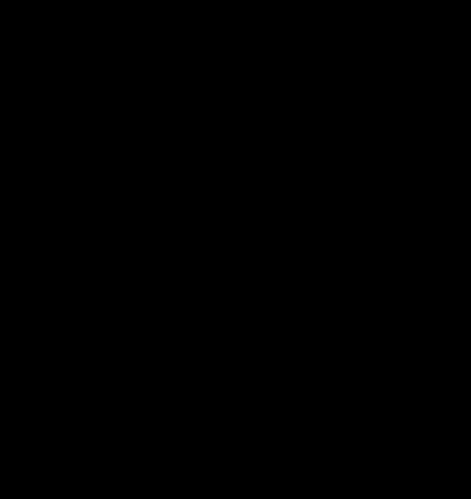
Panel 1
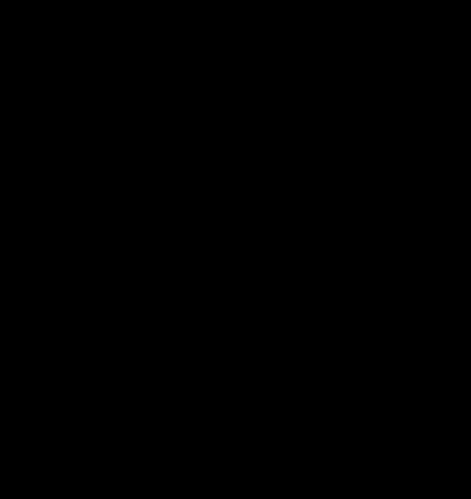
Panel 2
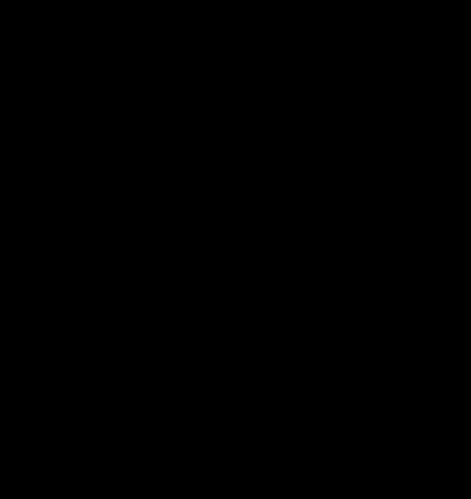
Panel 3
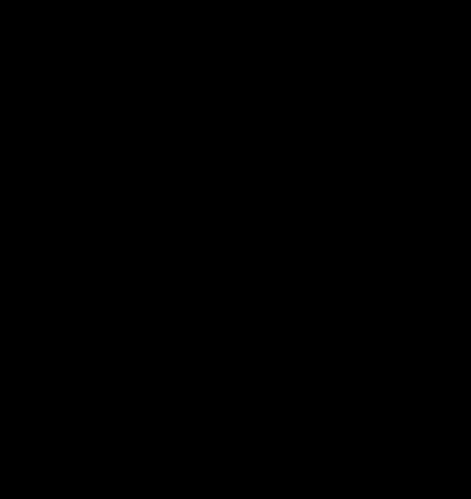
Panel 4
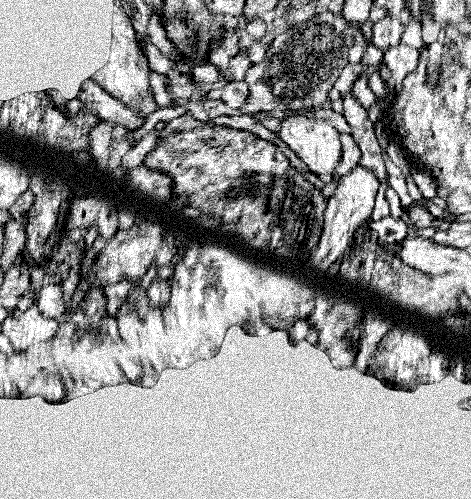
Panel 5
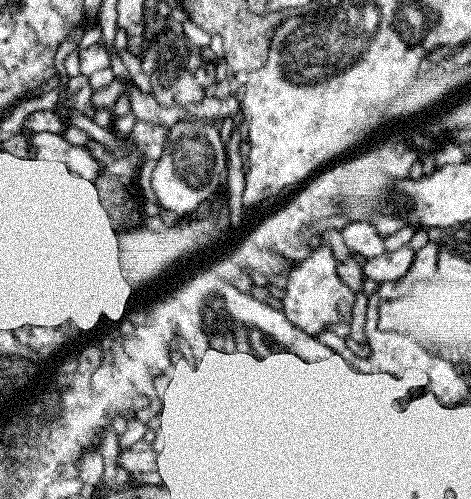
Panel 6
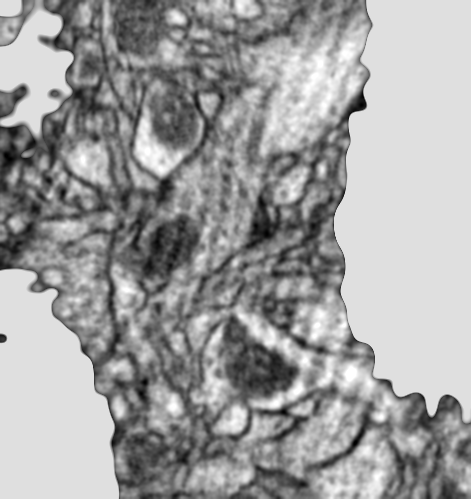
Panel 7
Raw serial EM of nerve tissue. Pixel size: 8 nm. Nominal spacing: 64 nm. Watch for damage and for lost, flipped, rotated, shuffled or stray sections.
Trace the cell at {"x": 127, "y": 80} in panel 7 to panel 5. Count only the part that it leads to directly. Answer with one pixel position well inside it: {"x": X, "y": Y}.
{"x": 350, "y": 150}

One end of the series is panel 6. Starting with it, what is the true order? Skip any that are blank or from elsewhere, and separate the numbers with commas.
6, 7, 5

